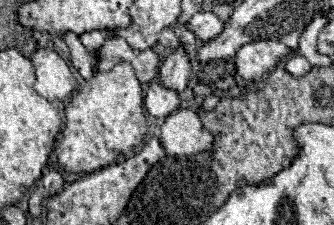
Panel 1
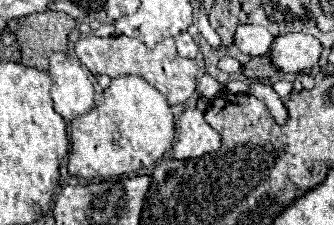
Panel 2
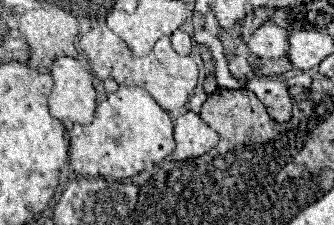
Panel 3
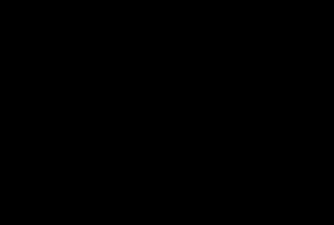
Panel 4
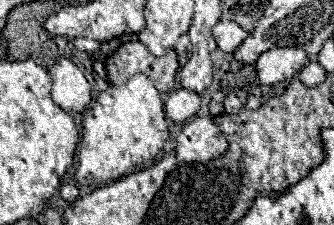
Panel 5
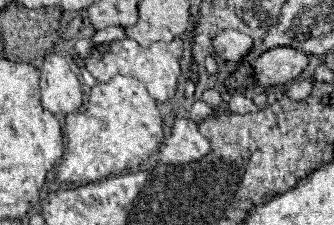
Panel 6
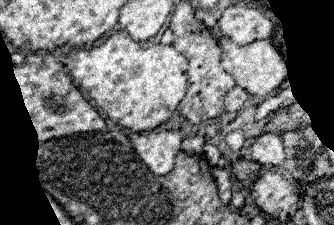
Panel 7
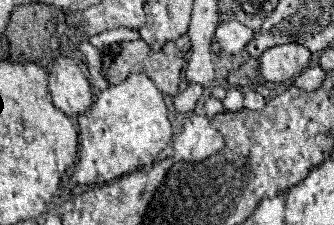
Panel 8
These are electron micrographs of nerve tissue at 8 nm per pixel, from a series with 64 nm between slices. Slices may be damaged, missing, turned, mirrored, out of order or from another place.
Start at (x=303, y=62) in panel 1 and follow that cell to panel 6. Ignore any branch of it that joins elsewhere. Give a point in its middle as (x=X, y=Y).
(x=299, y=91)

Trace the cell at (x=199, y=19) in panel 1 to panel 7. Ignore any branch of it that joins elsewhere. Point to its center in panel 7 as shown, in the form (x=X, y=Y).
(x=267, y=150)

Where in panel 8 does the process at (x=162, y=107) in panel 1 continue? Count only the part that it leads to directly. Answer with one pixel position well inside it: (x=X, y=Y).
(x=184, y=103)

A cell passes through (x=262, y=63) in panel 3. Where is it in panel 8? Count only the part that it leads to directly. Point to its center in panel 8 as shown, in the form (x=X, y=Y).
(x=249, y=74)

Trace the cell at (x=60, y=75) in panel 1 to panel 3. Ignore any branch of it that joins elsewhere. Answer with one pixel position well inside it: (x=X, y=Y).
(x=73, y=101)

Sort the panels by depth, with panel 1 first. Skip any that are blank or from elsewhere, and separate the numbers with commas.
1, 5, 8, 6, 7, 2, 3

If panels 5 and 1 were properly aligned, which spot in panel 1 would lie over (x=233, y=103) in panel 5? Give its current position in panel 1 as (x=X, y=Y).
(x=216, y=94)

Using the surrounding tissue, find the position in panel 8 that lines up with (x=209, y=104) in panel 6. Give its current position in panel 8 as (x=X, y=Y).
(x=219, y=98)

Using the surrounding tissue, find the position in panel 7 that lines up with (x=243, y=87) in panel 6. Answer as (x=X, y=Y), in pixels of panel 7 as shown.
(x=234, y=174)

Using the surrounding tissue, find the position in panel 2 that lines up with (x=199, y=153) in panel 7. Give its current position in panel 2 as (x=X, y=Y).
(x=218, y=102)

